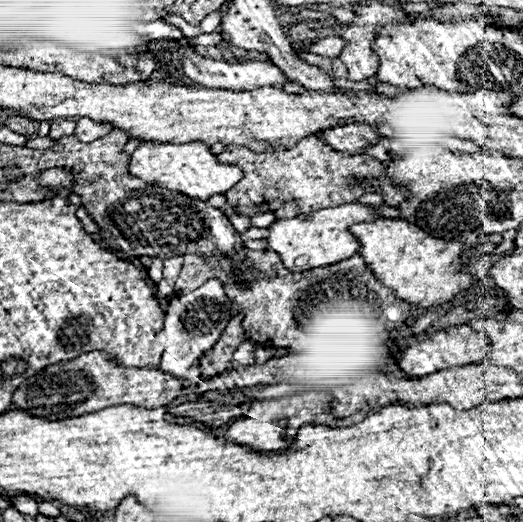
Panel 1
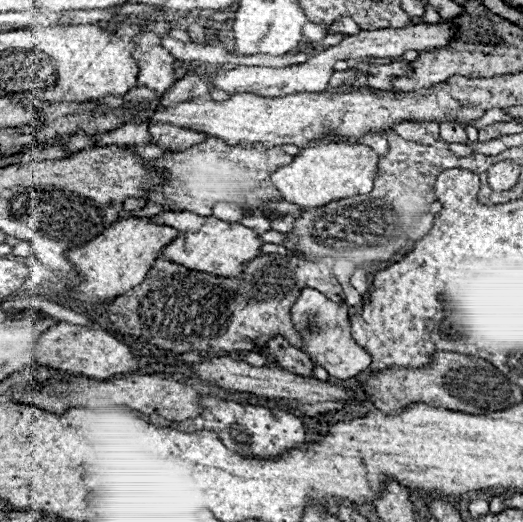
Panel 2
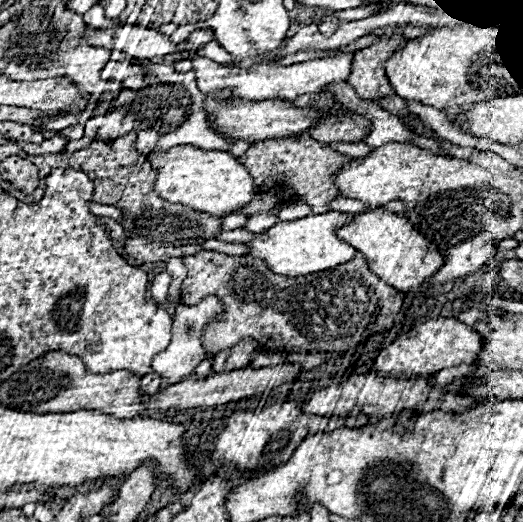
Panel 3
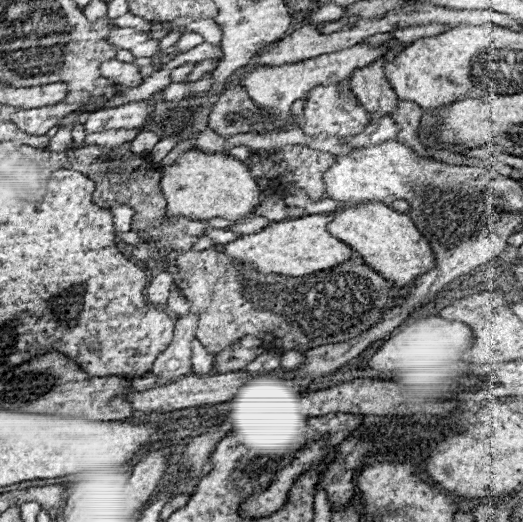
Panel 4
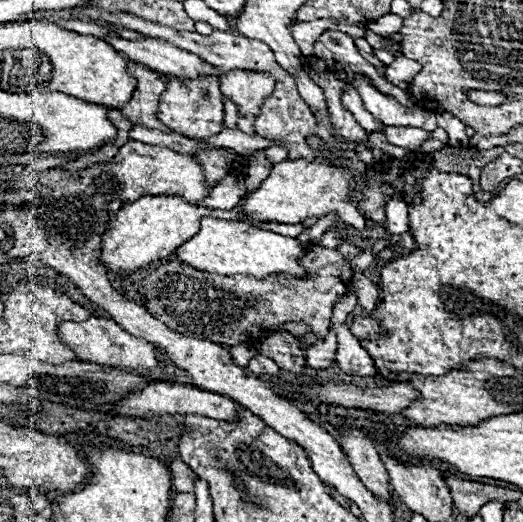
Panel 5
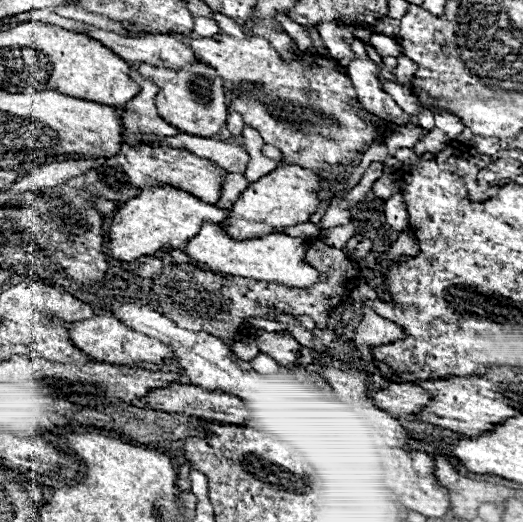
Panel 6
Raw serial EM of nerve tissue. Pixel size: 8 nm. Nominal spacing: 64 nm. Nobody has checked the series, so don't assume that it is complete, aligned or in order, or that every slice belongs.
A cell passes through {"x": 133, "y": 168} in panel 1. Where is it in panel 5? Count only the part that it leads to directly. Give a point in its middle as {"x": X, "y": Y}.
{"x": 296, "y": 190}

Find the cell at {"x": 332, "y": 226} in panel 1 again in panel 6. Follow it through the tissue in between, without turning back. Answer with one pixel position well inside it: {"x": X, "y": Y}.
{"x": 276, "y": 258}

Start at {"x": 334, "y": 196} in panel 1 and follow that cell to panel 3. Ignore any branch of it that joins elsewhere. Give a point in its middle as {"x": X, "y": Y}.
{"x": 301, "y": 168}

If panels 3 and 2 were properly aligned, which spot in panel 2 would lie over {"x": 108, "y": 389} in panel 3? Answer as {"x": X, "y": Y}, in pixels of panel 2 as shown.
{"x": 414, "y": 389}

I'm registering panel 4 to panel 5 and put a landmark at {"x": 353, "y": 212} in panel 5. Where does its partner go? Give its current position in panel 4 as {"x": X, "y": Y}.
{"x": 169, "y": 212}

